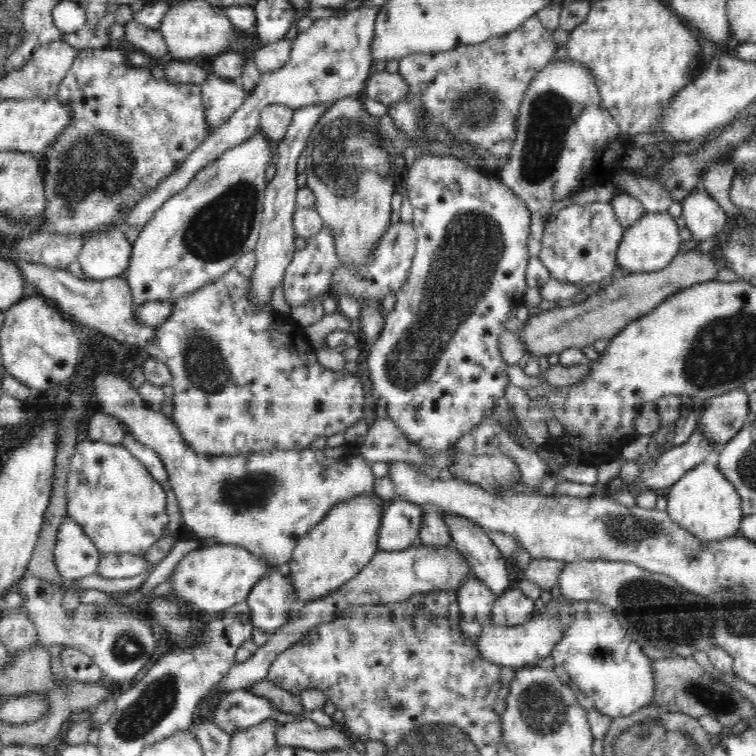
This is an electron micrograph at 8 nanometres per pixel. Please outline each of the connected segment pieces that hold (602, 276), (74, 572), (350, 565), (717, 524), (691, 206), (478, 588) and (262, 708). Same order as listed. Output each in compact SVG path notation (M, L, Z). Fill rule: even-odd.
M610 203L570 204L554 219L545 222L539 258L550 277L576 284L589 292L593 284L602 286L612 279L612 271L618 266L617 250L624 231Z
M66 515L54 548L55 564L63 581L70 582L96 573L101 556L83 527Z
M374 492L338 501L316 523L310 532L298 540L289 562L290 578L295 586L298 607L306 602L334 594L342 583L350 581L379 551L379 529L383 515L383 500Z
M710 458L687 470L686 474L669 488L666 510L670 520L690 532L692 537L702 541L722 541L737 536L744 517L741 496L736 487Z
M696 188L681 205L682 218L693 235L694 243L716 235L722 237L726 230L727 215L712 196Z
M473 573L464 580L464 584L461 584L459 588L460 590L456 594L461 618L468 619L468 621L476 619L476 621L486 624L492 614L494 602L496 602L495 594Z
M240 689L225 693L214 711L213 720L231 736L235 730L274 719L276 714L276 707L266 697Z

